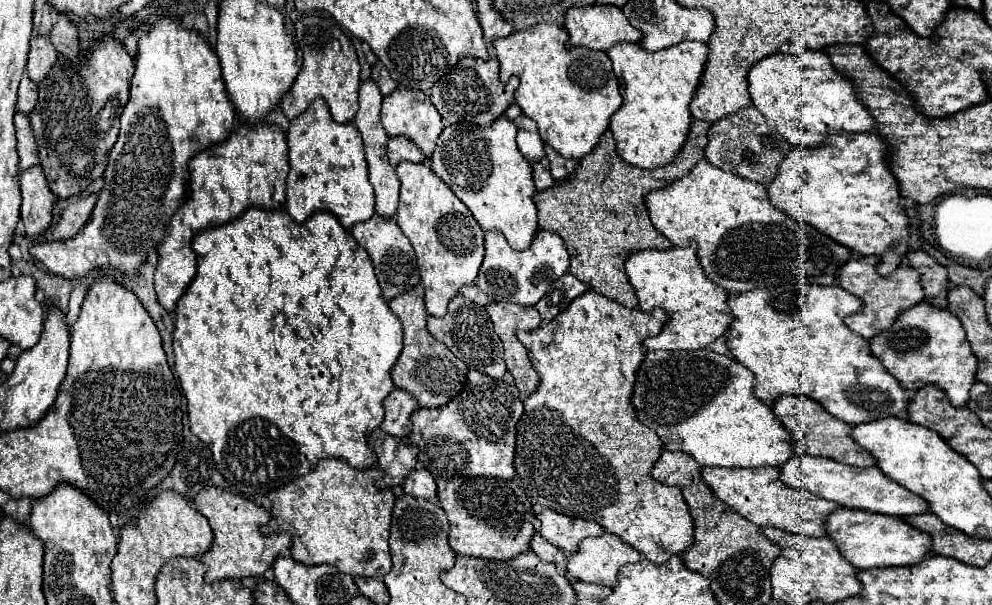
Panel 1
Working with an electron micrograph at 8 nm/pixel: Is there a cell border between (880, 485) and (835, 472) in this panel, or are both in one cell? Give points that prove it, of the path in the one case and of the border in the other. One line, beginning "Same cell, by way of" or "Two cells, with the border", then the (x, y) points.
Same cell, by way of (837, 478)

